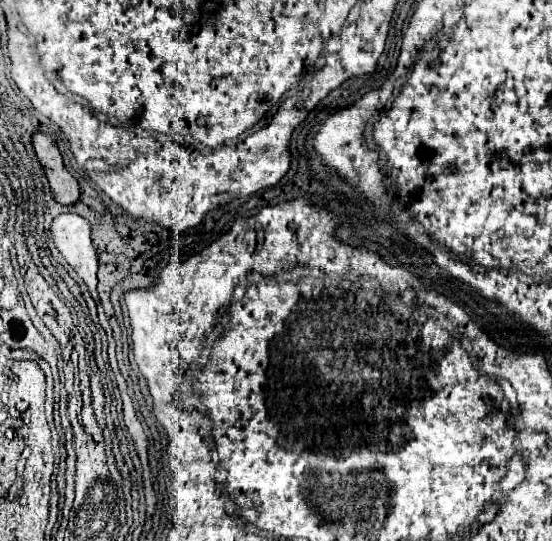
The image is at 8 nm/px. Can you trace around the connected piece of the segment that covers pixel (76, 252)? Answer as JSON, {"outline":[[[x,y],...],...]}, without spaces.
{"outline":[[[59,214],[51,222],[51,236],[61,256],[87,284],[93,300],[97,302],[97,310],[101,312],[103,306],[97,296],[97,254],[91,244],[89,222],[79,214]]]}

